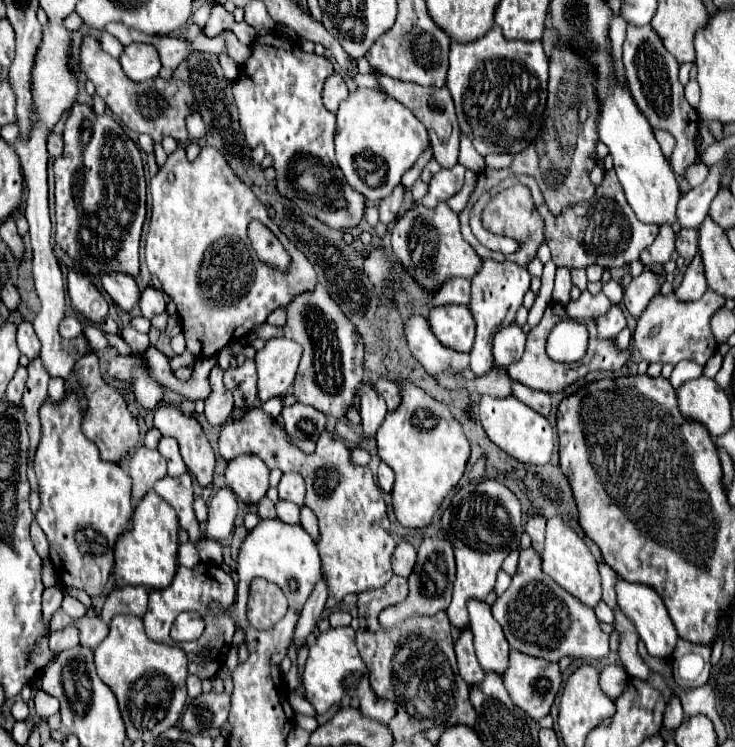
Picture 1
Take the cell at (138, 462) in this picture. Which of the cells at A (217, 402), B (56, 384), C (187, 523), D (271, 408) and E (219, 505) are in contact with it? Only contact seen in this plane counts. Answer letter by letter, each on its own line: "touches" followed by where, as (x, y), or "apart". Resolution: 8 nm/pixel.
A: apart
B: apart
C: touches (158, 480)
D: apart
E: apart

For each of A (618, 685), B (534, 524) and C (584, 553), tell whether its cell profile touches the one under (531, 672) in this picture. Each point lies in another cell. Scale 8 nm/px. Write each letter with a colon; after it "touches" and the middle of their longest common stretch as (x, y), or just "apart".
A: apart
B: apart
C: apart

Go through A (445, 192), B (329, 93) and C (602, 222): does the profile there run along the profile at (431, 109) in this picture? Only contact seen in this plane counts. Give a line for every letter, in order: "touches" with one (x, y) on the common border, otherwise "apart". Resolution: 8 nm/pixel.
A: touches (449, 167)
B: apart
C: apart

